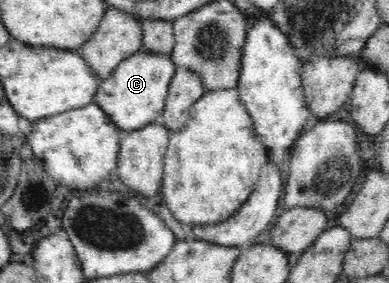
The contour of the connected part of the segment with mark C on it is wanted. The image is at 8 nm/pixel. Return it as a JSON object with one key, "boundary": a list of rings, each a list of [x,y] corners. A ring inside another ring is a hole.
{"boundary":[[[147,50],[134,53],[117,65],[108,78],[99,82],[94,102],[120,132],[132,132],[155,122],[161,124],[169,85],[176,69],[171,54],[155,54]]]}

